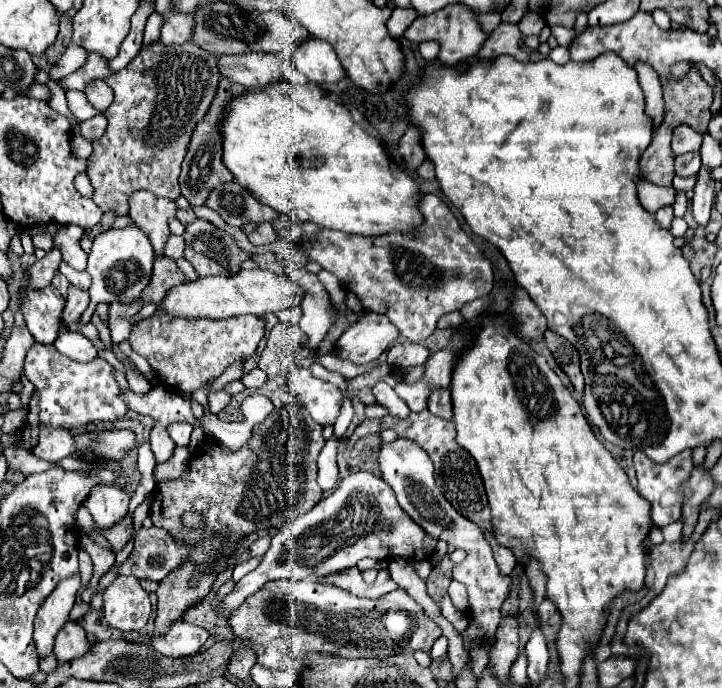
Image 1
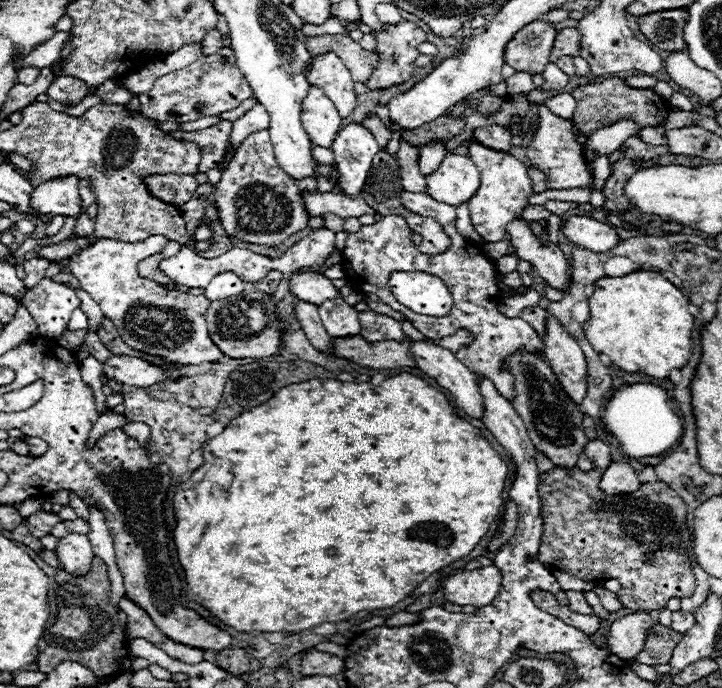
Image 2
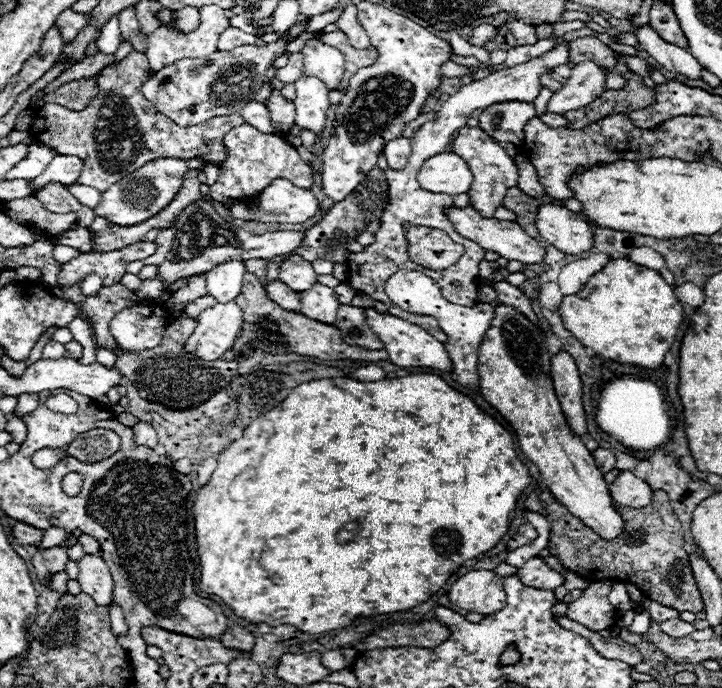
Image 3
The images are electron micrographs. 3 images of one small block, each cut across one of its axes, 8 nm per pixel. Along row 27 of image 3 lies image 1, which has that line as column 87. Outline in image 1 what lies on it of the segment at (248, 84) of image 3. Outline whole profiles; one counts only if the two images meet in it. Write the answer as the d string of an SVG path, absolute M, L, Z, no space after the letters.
M70 286L70 288L68 288L66 308L64 308L64 312L62 312L62 322L64 322L64 326L76 324L86 308L88 308L88 294L86 294L84 290L78 290L78 288Z

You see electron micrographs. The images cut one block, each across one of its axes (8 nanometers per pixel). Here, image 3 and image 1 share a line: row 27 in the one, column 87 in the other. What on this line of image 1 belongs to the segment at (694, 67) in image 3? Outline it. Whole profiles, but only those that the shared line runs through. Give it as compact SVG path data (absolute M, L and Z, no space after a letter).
M68 620L64 624L64 628L56 634L54 654L60 664L84 656L84 652L88 652L88 648L90 648L90 644L86 640L86 630L78 622Z

